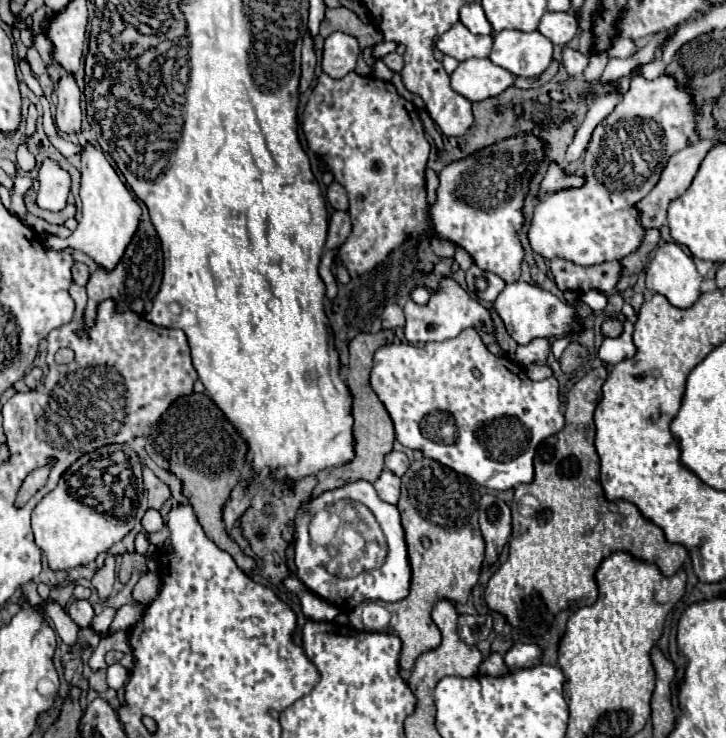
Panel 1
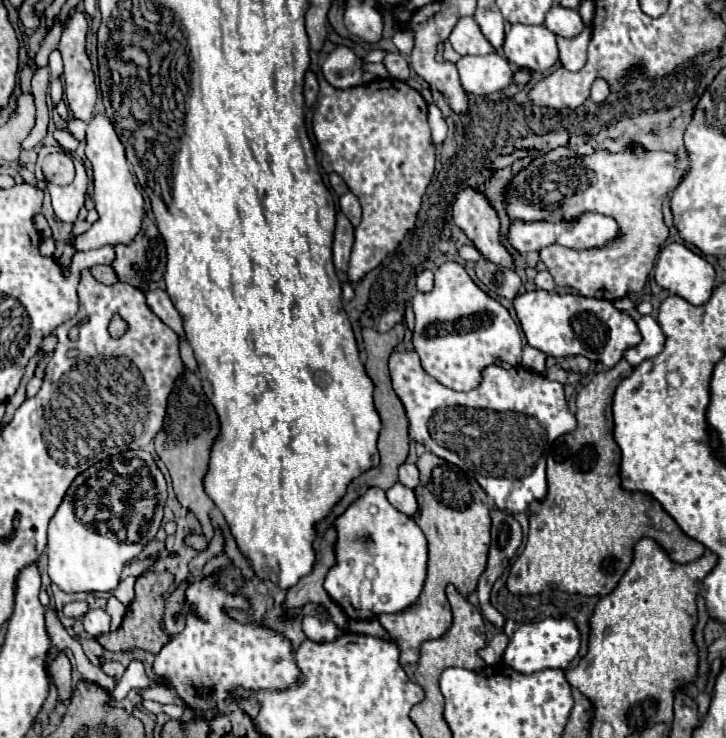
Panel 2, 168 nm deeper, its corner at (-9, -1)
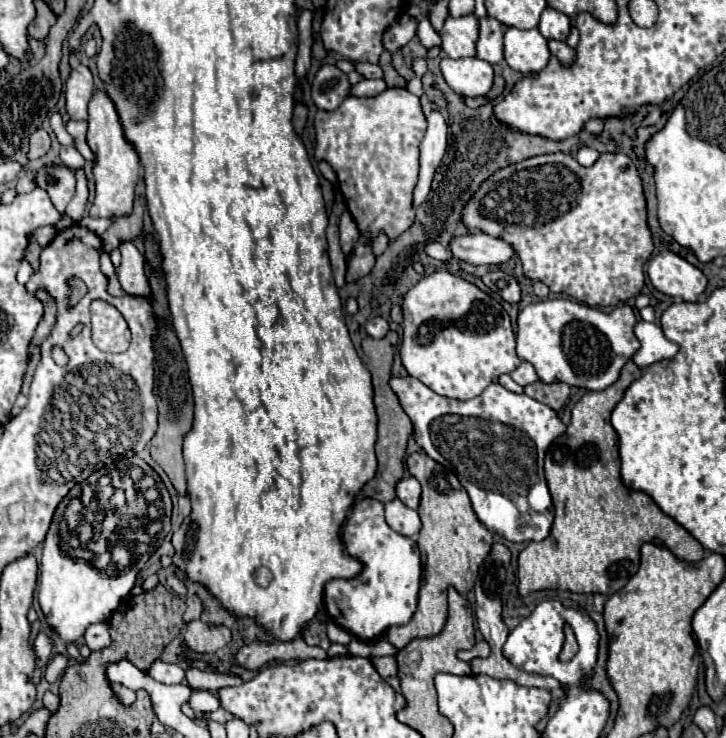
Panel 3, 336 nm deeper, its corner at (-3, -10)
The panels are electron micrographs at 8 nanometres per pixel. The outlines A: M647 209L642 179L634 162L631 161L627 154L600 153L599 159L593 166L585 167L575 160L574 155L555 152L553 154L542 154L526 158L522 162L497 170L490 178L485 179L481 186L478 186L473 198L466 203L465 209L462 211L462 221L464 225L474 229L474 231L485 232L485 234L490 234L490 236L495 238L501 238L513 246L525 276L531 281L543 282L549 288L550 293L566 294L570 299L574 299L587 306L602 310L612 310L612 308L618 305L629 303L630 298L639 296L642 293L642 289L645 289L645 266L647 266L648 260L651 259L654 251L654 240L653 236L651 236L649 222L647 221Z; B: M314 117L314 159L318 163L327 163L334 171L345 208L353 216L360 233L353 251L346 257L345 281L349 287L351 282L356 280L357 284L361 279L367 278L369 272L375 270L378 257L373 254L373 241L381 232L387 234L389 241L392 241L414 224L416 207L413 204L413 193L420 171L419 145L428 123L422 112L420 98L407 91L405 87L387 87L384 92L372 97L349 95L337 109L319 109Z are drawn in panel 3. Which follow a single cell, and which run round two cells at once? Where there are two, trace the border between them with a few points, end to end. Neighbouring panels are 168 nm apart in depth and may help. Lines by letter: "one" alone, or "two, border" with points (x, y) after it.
A: one
B: one

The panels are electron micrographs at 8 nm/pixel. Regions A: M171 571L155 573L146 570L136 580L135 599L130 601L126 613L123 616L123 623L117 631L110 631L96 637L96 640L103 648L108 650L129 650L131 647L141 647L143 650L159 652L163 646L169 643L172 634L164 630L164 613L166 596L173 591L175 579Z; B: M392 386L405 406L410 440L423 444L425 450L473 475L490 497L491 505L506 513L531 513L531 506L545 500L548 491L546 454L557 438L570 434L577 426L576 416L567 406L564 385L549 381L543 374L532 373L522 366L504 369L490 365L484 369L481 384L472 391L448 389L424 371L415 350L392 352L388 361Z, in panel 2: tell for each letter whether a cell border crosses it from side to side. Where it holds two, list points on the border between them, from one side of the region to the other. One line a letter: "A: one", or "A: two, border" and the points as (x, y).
A: one
B: one

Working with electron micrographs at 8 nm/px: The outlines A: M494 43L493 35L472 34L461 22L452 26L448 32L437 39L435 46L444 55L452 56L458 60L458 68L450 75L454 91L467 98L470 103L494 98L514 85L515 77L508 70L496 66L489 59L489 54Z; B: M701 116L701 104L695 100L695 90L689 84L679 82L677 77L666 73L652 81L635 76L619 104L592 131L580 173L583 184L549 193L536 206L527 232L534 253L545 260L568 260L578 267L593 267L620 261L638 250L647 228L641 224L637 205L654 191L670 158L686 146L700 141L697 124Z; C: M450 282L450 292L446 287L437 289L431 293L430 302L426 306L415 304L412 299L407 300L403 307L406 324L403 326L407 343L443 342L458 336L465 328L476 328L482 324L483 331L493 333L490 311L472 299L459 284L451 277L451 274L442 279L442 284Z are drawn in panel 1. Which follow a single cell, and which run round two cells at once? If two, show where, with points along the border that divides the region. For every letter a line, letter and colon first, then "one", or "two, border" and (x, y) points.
A: two, border (488, 58), (471, 58), (459, 62)
B: one
C: one

